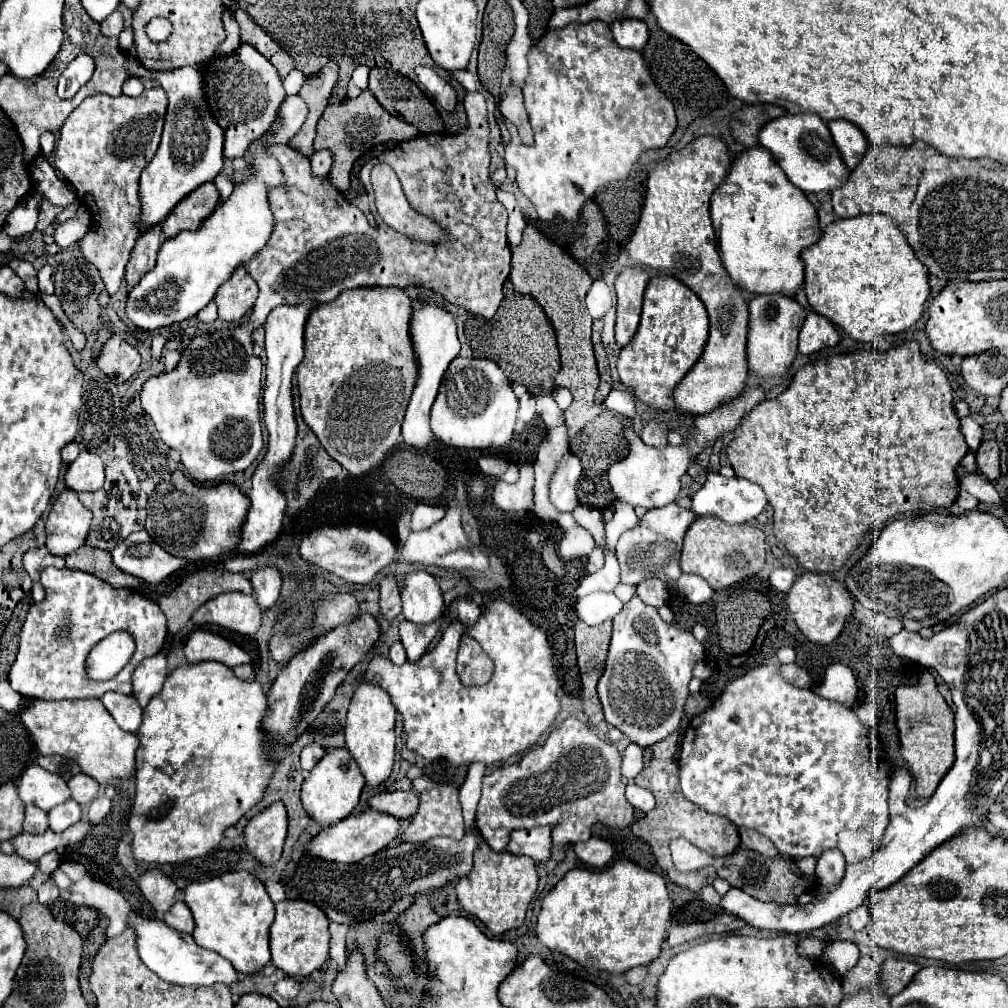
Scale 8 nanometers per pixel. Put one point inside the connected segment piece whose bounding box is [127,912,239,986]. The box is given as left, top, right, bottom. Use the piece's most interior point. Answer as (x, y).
(176, 958)

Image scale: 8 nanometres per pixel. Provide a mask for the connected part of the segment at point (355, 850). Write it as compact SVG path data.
M369 808L361 814L351 814L349 818L345 818L345 822L339 822L337 826L323 828L311 840L307 852L313 856L319 856L319 858L325 858L325 860L353 864L353 862L363 860L365 856L373 856L373 854L385 850L399 836L399 830L401 830L401 820L397 820L397 816Z

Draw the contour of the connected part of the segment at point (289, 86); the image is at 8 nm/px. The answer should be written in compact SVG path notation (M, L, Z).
M291 70L287 74L287 78L283 80L283 86L285 86L287 96L297 96L299 90L301 90L301 86L303 86L303 82L305 82L305 74L299 72L299 70Z

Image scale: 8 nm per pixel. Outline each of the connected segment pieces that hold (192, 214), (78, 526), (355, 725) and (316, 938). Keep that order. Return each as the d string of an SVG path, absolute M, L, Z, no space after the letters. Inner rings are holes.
M205 182L205 186L199 186L175 206L175 212L163 222L163 234L171 238L181 230L195 230L201 220L217 208L219 200L221 196L217 186L213 182Z
M65 488L51 506L45 522L47 548L55 556L67 556L85 544L91 526L91 510L85 508L77 492Z
M369 682L357 686L347 712L345 746L351 752L353 760L357 762L365 778L365 784L371 788L385 784L395 764L395 714L397 710L393 708L385 690L379 690L379 686Z
M283 900L275 906L277 918L271 926L271 960L287 976L307 978L329 958L329 920L317 906L301 900Z

